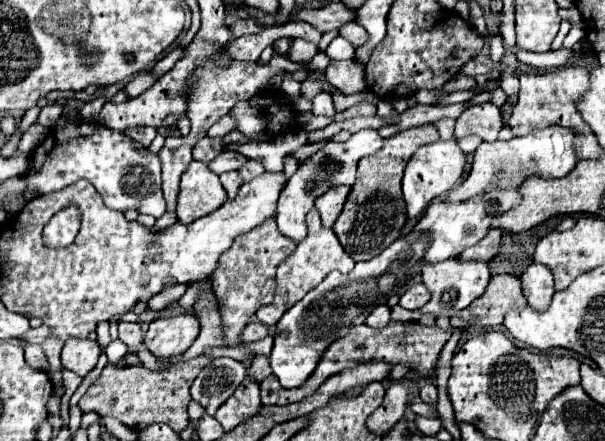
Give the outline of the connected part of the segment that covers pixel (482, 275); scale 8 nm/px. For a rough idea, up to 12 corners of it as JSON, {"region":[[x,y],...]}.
{"region":[[454,257],[422,269],[418,313],[454,317],[484,293],[486,263]]}

